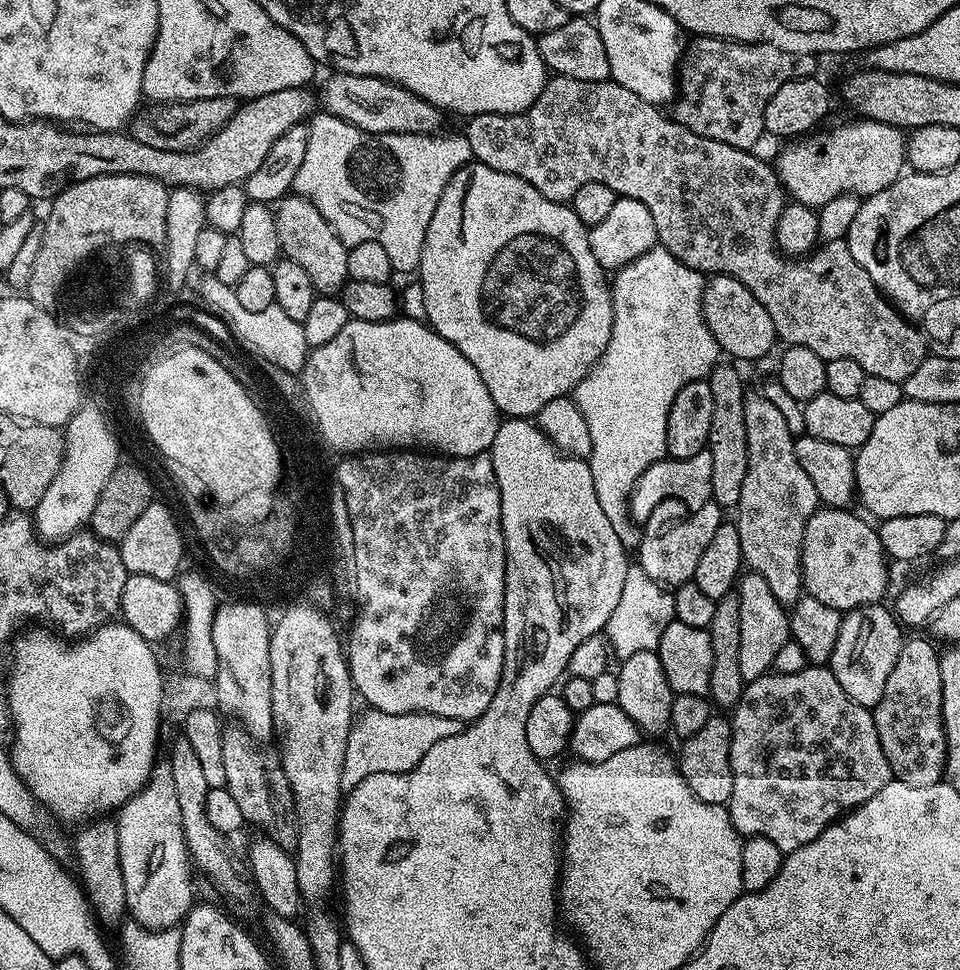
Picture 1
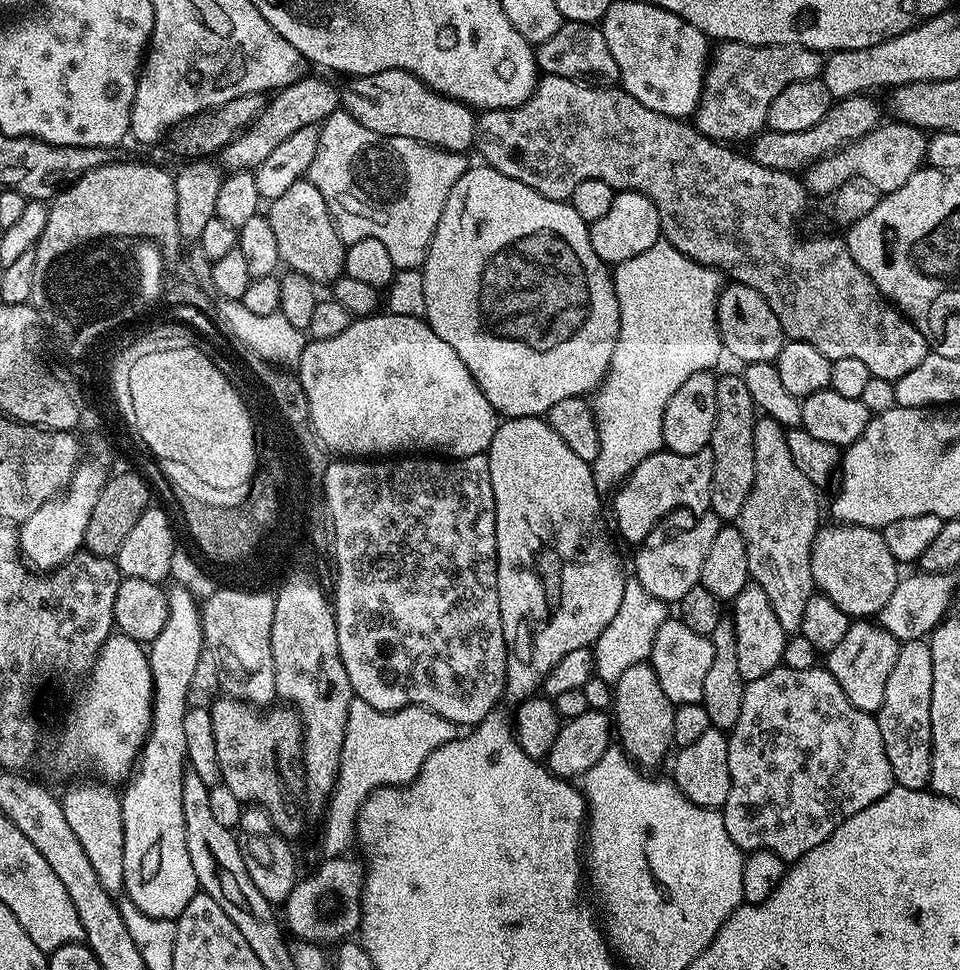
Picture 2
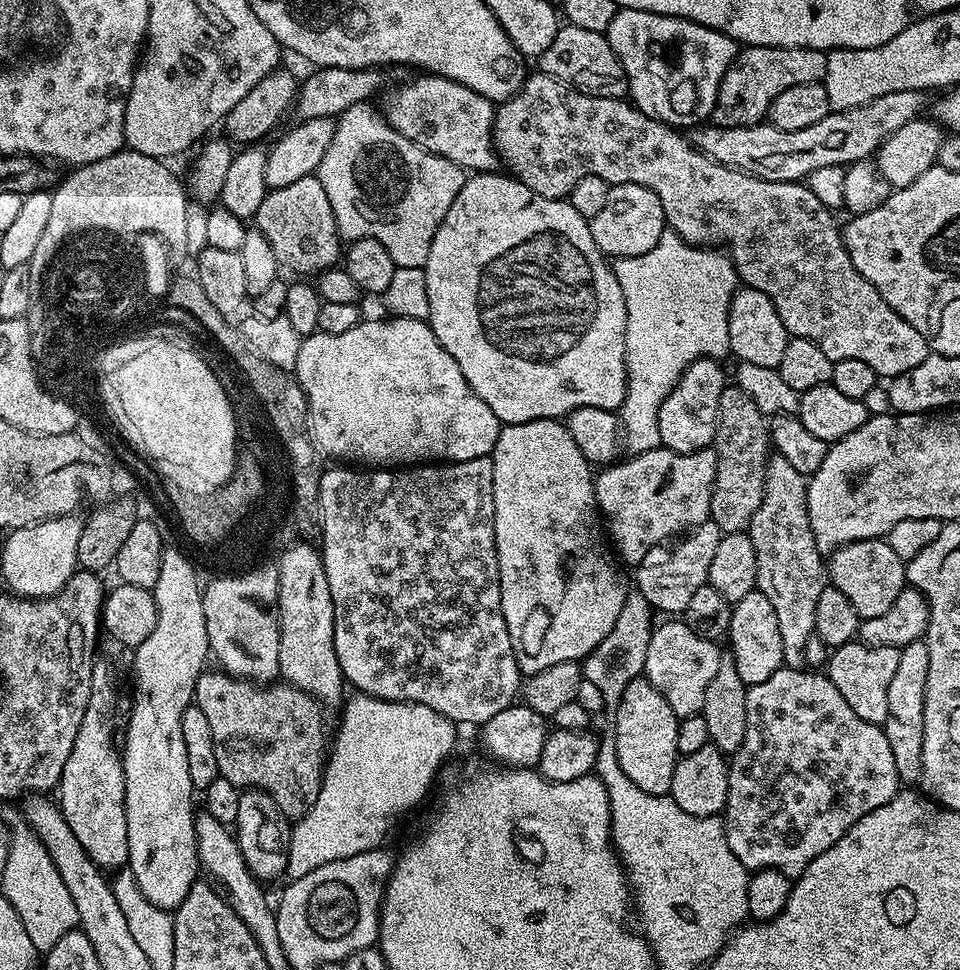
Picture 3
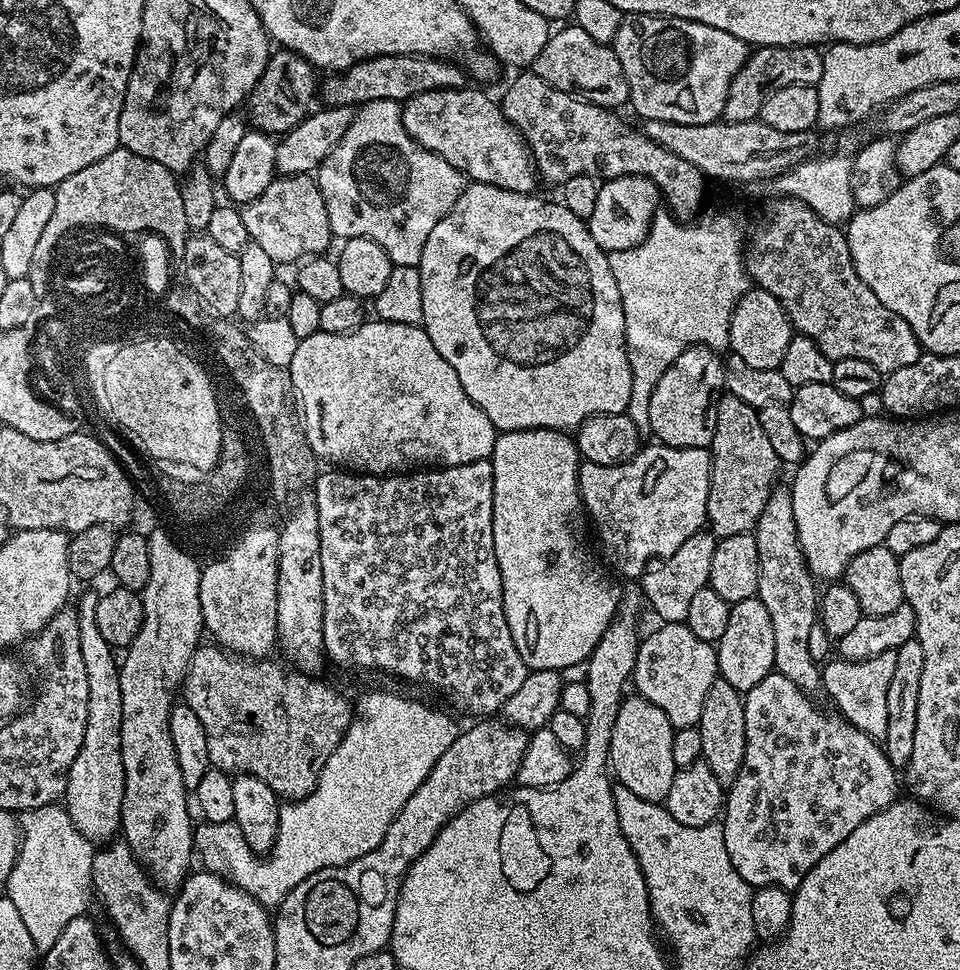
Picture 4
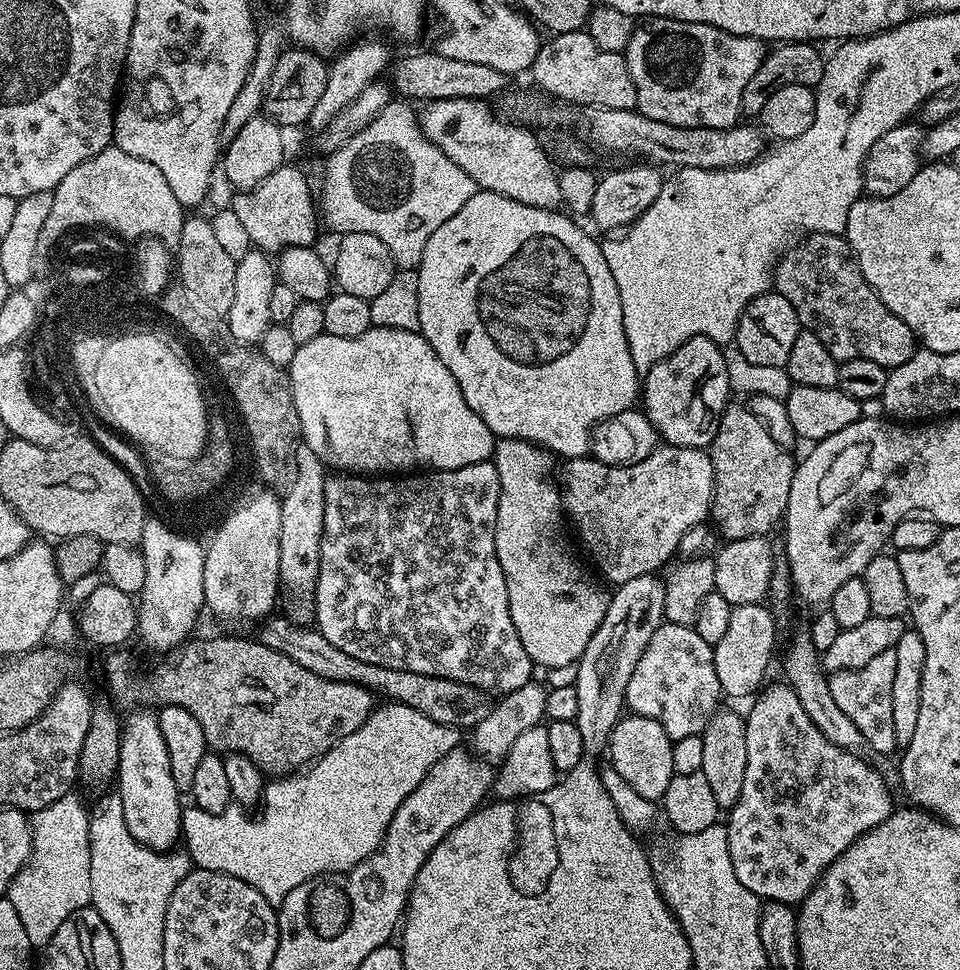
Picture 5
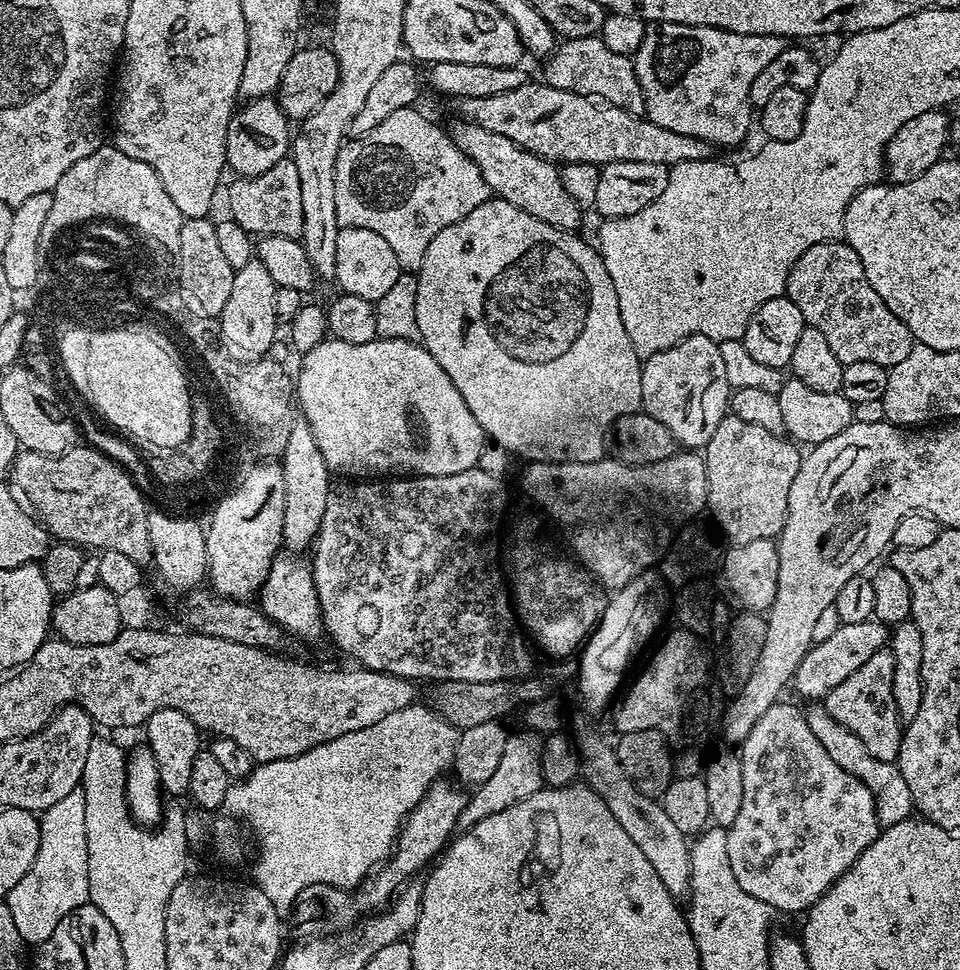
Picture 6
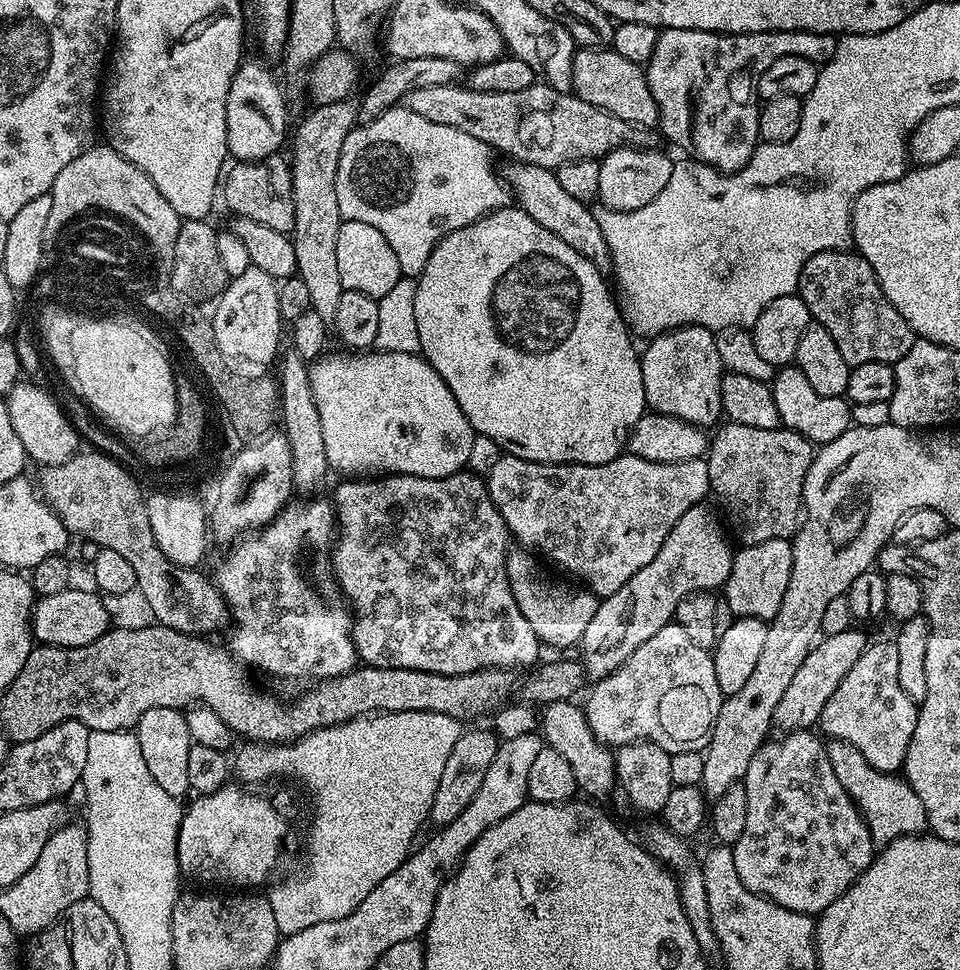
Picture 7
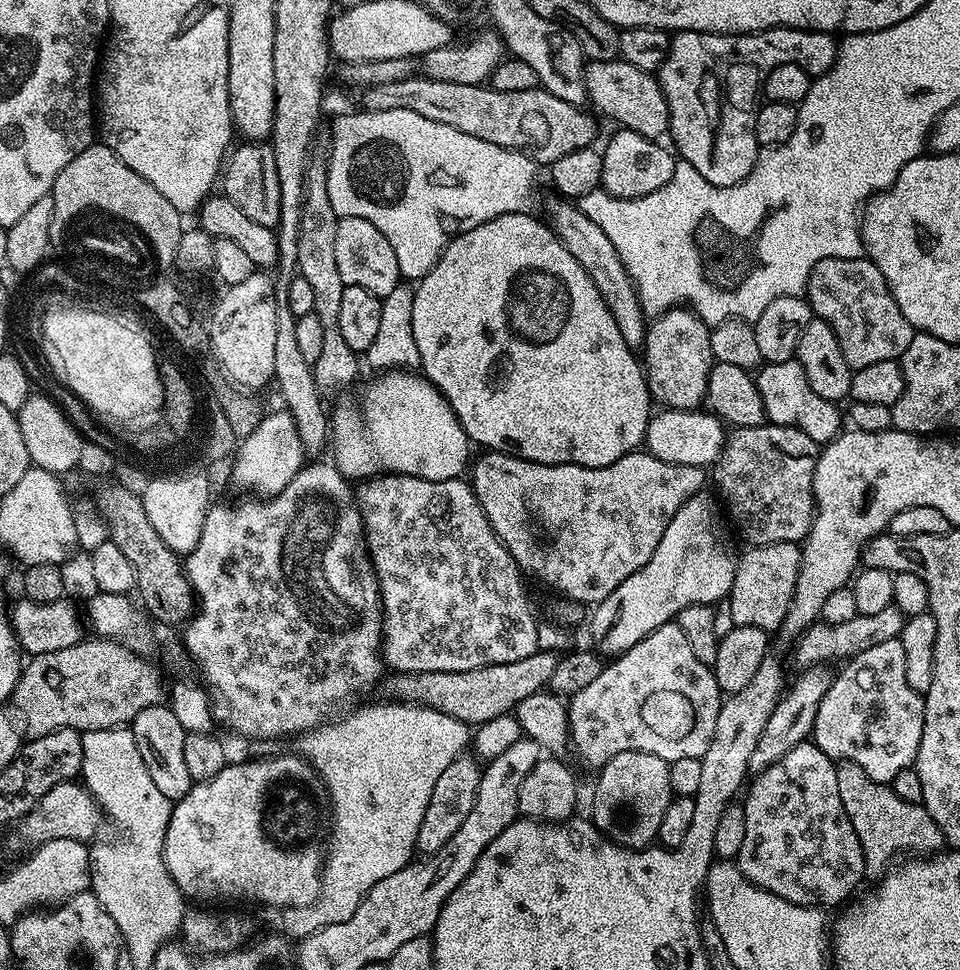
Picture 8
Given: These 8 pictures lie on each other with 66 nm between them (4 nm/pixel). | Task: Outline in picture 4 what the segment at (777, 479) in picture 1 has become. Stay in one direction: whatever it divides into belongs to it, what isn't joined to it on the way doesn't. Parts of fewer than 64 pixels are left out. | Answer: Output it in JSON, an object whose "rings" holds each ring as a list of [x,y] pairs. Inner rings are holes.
{"rings":[[[787,487],[772,489],[766,510],[762,512],[754,529],[758,546],[759,576],[756,596],[766,606],[770,622],[774,622],[775,671],[809,694],[822,688],[821,665],[810,654],[810,630],[818,622],[818,581],[808,568],[798,542],[798,526],[794,520],[794,502]]]}

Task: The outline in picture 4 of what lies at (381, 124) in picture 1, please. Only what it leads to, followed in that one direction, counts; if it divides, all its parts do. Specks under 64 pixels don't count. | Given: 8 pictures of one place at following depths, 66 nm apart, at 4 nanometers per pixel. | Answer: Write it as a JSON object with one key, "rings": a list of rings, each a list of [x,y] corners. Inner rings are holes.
{"rings":[[[483,87],[435,88],[403,101],[402,122],[406,134],[426,150],[446,158],[469,181],[502,186],[502,190],[535,193],[538,173],[528,144],[504,117],[503,107],[480,88]]]}

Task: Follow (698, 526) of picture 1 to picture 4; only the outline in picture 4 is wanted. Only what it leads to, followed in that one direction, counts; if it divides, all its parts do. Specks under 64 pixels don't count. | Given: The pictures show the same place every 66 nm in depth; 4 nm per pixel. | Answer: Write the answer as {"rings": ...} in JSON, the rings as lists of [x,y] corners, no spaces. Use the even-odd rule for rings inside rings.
{"rings":[[[701,530],[694,533],[674,554],[664,557],[663,560],[652,560],[646,567],[644,573],[638,578],[639,587],[642,589],[643,599],[657,612],[661,621],[670,624],[679,624],[684,621],[686,614],[690,611],[690,600],[698,590],[708,587],[710,578],[710,565],[714,558],[717,537],[711,531]]]}

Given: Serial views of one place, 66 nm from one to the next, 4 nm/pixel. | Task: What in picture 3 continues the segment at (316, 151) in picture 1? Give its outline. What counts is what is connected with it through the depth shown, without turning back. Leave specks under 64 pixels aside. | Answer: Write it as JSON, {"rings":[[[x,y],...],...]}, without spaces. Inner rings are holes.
{"rings":[[[355,104],[338,117],[318,175],[345,241],[374,238],[386,246],[386,254],[397,268],[423,268],[430,242],[446,218],[450,202],[458,198],[466,172],[454,162],[419,148],[410,138],[402,138],[370,105]]]}

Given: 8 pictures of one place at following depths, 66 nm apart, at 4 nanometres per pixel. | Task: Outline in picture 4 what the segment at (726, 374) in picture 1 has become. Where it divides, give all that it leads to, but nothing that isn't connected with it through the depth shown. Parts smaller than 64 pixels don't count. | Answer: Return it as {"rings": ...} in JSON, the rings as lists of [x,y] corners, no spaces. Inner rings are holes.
{"rings":[[[721,395],[710,451],[712,485],[708,495],[707,527],[717,538],[752,532],[766,510],[772,489],[777,487],[776,475],[782,471],[778,454],[774,454],[774,446],[770,446],[770,438],[766,438],[766,430],[762,430],[759,411],[742,402],[742,398]]]}

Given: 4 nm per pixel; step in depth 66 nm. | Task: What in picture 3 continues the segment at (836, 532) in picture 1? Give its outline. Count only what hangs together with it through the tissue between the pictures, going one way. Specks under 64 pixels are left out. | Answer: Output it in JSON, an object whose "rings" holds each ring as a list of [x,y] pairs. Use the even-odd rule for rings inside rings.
{"rings":[[[887,539],[859,540],[842,545],[827,557],[826,576],[831,587],[846,594],[861,620],[869,620],[886,614],[898,594],[902,594],[906,586],[906,562],[890,550]]]}

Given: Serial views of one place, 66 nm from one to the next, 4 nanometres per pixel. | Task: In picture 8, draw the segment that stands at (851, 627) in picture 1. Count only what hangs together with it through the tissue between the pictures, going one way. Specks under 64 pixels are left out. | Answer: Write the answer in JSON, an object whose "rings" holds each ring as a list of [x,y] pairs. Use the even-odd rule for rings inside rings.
{"rings":[[[899,638],[881,642],[878,646],[870,646],[869,649],[862,650],[856,656],[853,656],[843,665],[845,667],[839,673],[835,673],[830,690],[826,690],[826,698],[822,698],[822,706],[818,706],[818,714],[814,718],[814,726],[810,737],[811,743],[818,746],[818,750],[822,750],[822,754],[826,754],[833,762],[847,762],[849,764],[857,764],[866,772],[866,774],[874,782],[879,784],[891,785],[892,779],[899,772],[904,772],[913,767],[918,754],[918,742],[922,738],[922,726],[924,725],[924,698],[921,693],[914,690],[914,686],[910,686],[910,682],[906,682],[906,654],[902,651],[902,642]]]}

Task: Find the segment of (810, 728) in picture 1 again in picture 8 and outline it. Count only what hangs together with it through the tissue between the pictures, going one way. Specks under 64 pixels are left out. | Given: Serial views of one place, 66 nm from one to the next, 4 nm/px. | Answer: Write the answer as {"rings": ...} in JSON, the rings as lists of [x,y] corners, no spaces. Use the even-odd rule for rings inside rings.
{"rings":[[[805,742],[794,746],[778,762],[765,772],[755,773],[756,780],[747,785],[748,797],[742,800],[746,814],[746,838],[738,857],[741,874],[752,884],[767,892],[786,898],[786,902],[801,904],[807,908],[831,910],[835,904],[843,905],[848,895],[865,879],[862,846],[846,810],[842,798],[838,798],[836,764],[818,746]]]}

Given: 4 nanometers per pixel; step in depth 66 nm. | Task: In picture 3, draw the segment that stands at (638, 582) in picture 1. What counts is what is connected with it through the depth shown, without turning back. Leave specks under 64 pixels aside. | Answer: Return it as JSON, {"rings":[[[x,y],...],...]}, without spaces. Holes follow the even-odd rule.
{"rings":[[[631,591],[621,613],[618,614],[614,630],[603,639],[591,655],[584,658],[583,679],[593,682],[594,686],[601,690],[605,709],[614,710],[621,701],[626,685],[643,673],[646,651],[654,627],[652,616],[654,617],[654,610],[646,602],[646,598],[640,592]],[[610,661],[614,662],[614,666],[608,666]]]}

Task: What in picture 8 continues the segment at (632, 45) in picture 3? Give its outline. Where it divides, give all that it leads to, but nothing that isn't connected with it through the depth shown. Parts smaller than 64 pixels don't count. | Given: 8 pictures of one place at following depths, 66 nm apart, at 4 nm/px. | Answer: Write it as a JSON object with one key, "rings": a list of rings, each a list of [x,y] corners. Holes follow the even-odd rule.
{"rings":[[[767,28],[765,32],[743,36],[675,33],[668,41],[668,53],[658,79],[662,94],[666,94],[668,132],[676,143],[679,159],[690,162],[714,186],[729,188],[741,184],[754,170],[758,155],[754,122],[758,97],[770,70],[774,66],[797,64],[815,78],[832,68],[837,51],[835,35],[805,28]]]}

